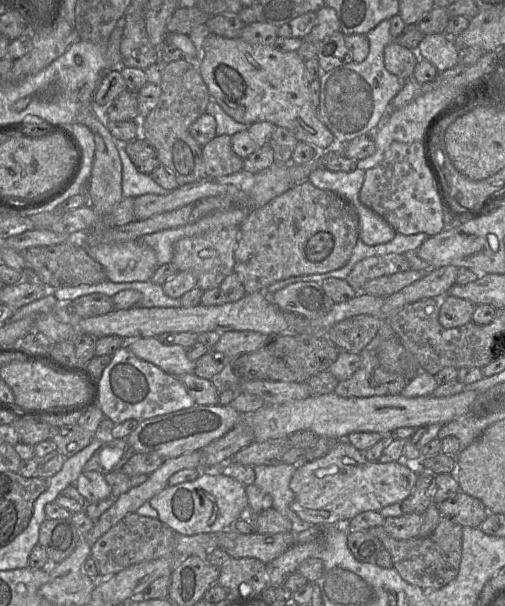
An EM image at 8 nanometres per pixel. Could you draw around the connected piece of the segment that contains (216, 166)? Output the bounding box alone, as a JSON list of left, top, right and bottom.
[202,136,244,177]

